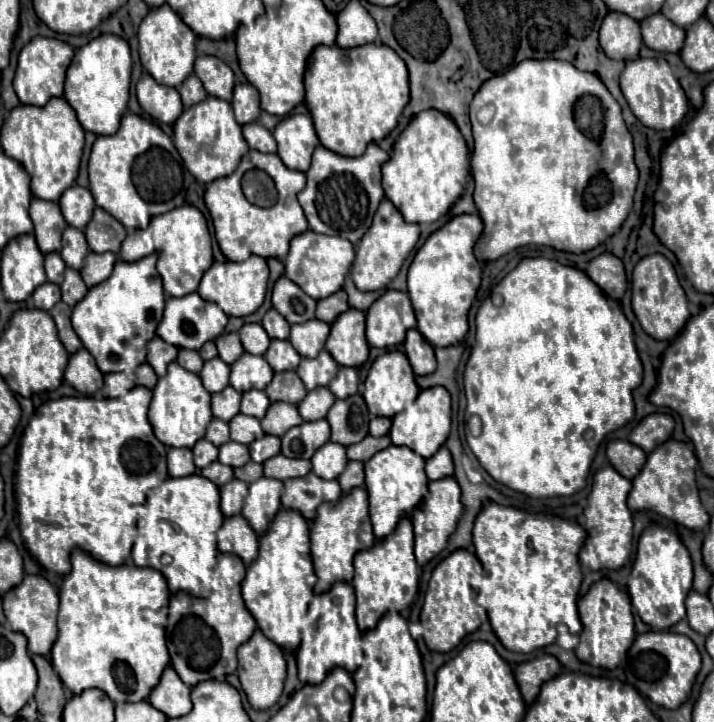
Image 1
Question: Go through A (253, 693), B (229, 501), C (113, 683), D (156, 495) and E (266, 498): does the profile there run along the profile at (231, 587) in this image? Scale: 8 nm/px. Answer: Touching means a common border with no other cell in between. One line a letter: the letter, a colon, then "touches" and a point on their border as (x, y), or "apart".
A: touches (239, 646)
B: apart
C: touches (165, 629)
D: touches (211, 582)
E: apart

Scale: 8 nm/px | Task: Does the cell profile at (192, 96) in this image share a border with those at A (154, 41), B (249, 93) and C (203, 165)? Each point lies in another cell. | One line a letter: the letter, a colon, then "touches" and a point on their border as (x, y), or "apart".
A: touches (185, 79)
B: apart
C: touches (197, 103)

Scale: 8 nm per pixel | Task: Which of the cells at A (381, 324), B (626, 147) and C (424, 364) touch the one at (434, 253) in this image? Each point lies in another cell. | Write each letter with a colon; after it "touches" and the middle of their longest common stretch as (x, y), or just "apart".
A: touches (413, 308)
B: touches (478, 238)
C: touches (425, 337)

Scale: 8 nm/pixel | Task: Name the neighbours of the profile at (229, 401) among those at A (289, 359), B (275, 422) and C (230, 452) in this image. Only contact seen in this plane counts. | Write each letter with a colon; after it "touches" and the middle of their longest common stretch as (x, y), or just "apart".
A: apart
B: apart
C: apart

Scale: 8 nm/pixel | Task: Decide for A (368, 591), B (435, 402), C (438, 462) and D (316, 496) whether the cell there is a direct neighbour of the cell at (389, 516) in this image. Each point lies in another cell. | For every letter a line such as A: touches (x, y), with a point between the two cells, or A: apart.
A: touches (393, 529)
B: touches (410, 448)
C: touches (424, 470)
D: apart

